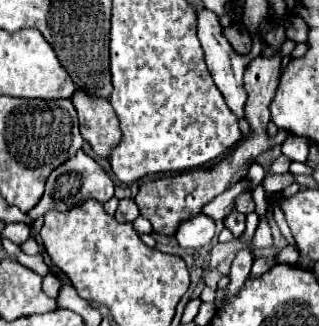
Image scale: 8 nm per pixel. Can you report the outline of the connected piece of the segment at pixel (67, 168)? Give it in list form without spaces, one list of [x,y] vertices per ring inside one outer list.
[[[79,150],[71,160],[67,160],[65,164],[61,164],[57,170],[53,170],[47,178],[45,184],[45,194],[39,200],[39,204],[35,208],[31,208],[27,212],[27,216],[31,220],[37,220],[41,216],[45,216],[49,210],[71,210],[77,204],[83,204],[89,198],[99,200],[101,204],[107,202],[113,196],[113,180],[105,174],[105,170],[91,158],[87,156],[83,150]]]

